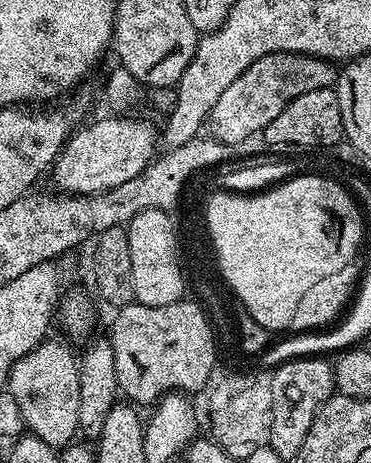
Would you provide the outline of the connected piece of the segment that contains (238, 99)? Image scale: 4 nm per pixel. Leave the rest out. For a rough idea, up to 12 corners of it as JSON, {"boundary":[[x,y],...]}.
{"boundary":[[269,53],[216,99],[209,136],[257,138],[308,91],[331,88],[335,62]]}

